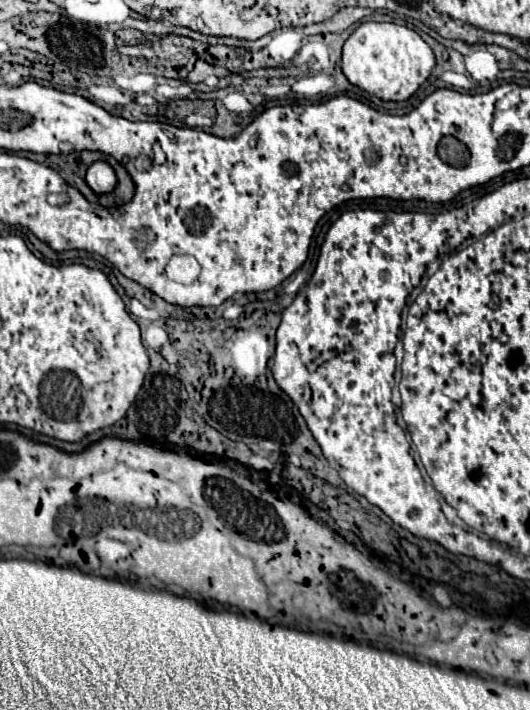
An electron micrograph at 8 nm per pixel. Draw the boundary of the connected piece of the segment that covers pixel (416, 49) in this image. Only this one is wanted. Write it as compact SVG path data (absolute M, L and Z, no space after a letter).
M364 22L344 44L342 72L346 78L380 100L408 100L430 76L436 64L432 48L410 28L388 22Z

